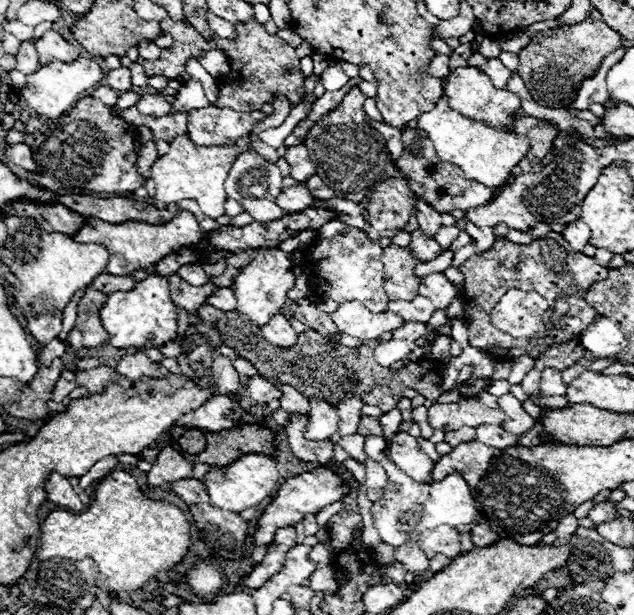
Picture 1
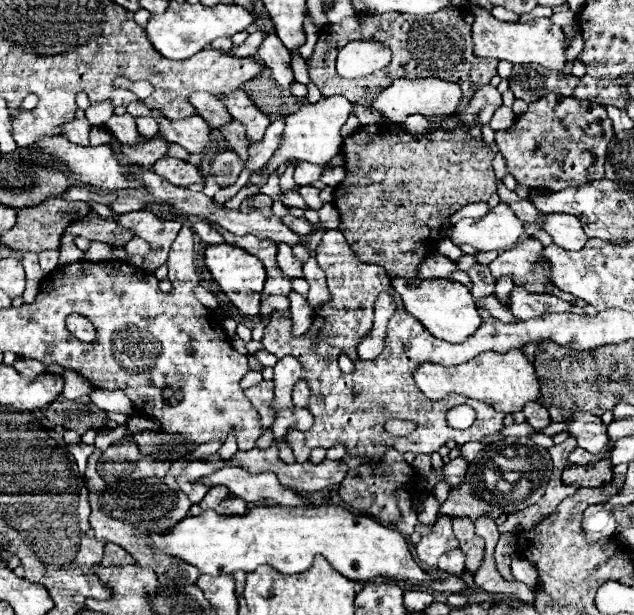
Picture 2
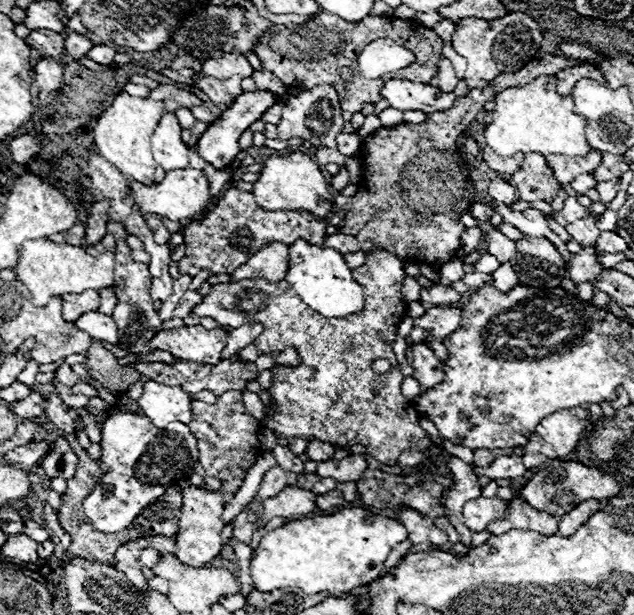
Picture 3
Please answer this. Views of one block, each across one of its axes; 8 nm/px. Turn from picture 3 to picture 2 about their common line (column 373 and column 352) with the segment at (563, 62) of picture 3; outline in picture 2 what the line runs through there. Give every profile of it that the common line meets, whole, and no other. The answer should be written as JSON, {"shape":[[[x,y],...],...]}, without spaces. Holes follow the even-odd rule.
{"shape":[[[394,122],[368,124],[344,140],[342,154],[346,178],[334,188],[334,206],[342,218],[338,230],[344,234],[346,242],[362,262],[384,266],[392,278],[416,278],[422,258],[436,250],[444,218],[460,210],[450,206],[484,202],[496,192],[496,176],[492,170],[494,152],[480,144],[478,138],[470,136],[468,128],[456,128],[452,132],[430,130],[426,136],[414,138]]]}

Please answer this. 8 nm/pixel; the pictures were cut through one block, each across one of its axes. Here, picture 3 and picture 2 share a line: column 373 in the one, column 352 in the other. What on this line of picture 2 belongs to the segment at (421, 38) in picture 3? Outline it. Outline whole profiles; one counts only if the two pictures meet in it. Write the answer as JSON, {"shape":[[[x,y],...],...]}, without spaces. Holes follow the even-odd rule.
{"shape":[[[460,8],[440,10],[430,16],[410,16],[410,14],[382,14],[382,16],[348,16],[340,24],[328,24],[320,30],[320,38],[316,42],[314,54],[308,60],[310,80],[320,88],[324,96],[344,96],[354,104],[366,106],[380,88],[390,86],[398,78],[444,78],[450,82],[458,82],[462,86],[464,104],[474,96],[478,88],[490,84],[496,76],[496,60],[494,58],[476,58],[472,54],[472,16]],[[354,40],[376,40],[392,50],[392,62],[382,70],[360,78],[346,80],[336,74],[336,54]]]}

